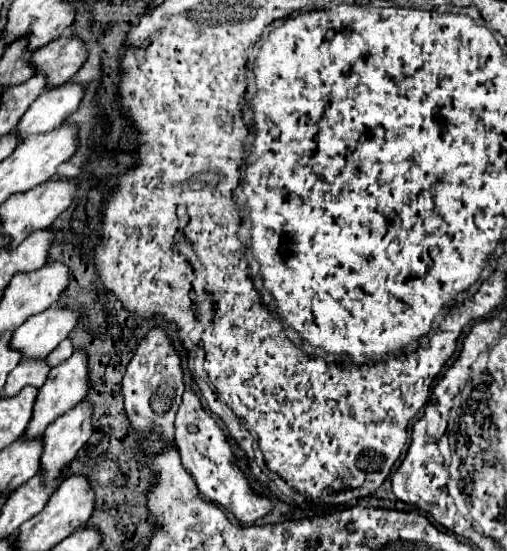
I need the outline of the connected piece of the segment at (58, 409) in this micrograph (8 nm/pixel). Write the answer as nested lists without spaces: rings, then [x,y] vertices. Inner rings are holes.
[[[77,350],[77,352],[73,352],[73,356],[69,360],[65,360],[57,368],[49,370],[49,376],[47,376],[45,384],[39,388],[39,394],[37,394],[37,400],[35,400],[35,406],[33,406],[31,422],[29,422],[29,426],[27,426],[25,434],[23,434],[25,440],[39,438],[45,432],[45,428],[53,420],[57,420],[57,416],[63,416],[63,412],[67,412],[79,400],[83,400],[83,396],[87,394],[87,364],[85,362],[87,362],[85,352]]]

